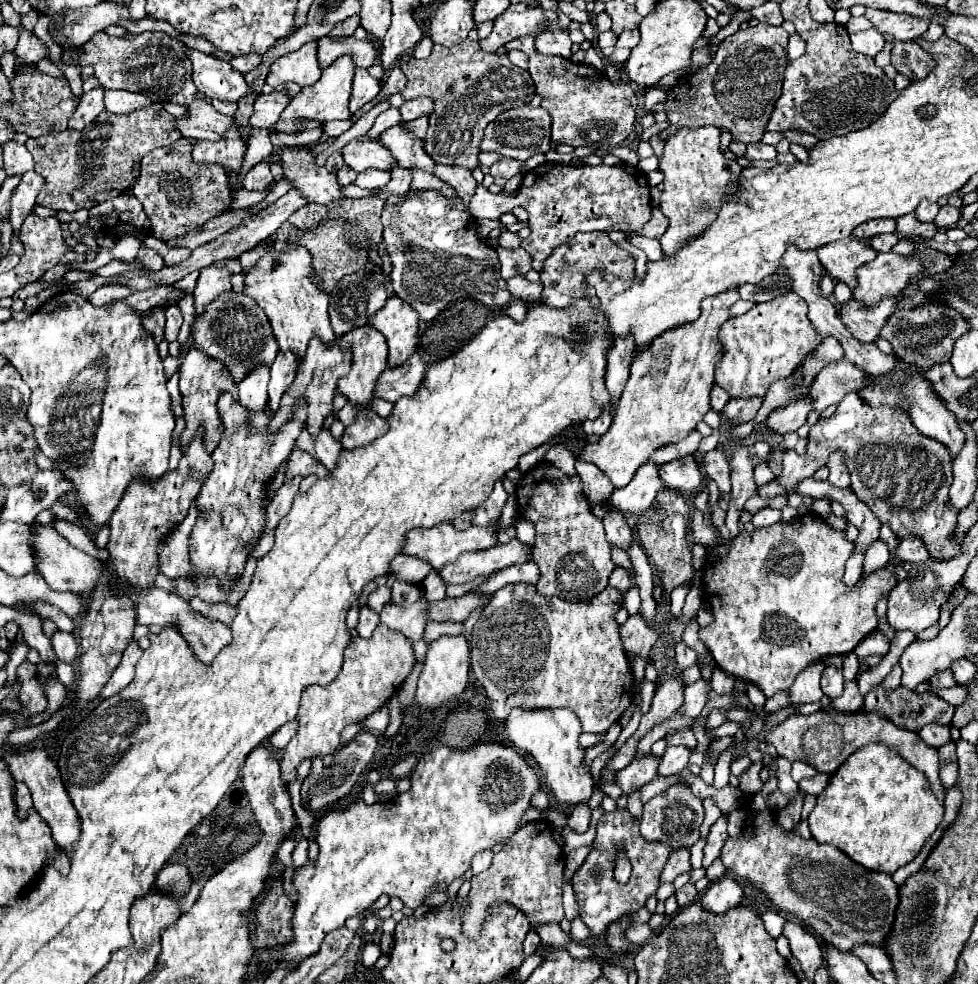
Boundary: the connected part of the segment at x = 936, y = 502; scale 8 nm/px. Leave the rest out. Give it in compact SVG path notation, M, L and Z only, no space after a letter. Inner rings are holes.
M856 391L848 393L836 407L832 417L820 417L816 425L810 427L808 435L808 453L800 457L798 453L786 451L782 473L776 477L776 481L786 489L786 493L794 493L796 485L812 477L816 469L826 465L828 453L832 449L844 449L844 459L852 477L852 491L858 495L860 501L864 501L872 513L880 519L880 523L888 523L892 531L904 539L904 537L920 537L930 553L932 559L946 561L952 557L958 557L962 553L962 539L956 537L956 525L958 525L958 513L948 505L948 491L952 483L952 461L948 447L942 445L936 439L930 439L922 435L910 421L910 417L900 409L890 407L872 407L862 397L858 397Z

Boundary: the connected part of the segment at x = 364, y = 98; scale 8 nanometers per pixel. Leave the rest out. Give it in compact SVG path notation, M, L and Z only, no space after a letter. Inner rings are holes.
M356 69L354 83L352 83L352 97L350 97L350 111L356 113L362 109L366 103L374 101L376 95L380 93L382 85L380 79L374 79L368 69Z

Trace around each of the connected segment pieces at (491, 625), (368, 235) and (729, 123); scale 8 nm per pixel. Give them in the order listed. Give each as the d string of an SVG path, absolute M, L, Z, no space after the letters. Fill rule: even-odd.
M511 583L492 593L490 603L474 625L470 657L472 671L486 689L496 719L504 721L514 707L568 707L578 715L584 731L606 733L634 697L634 677L620 641L620 625L614 619L620 609L618 601L622 601L622 593L610 585L592 601L575 603L558 597L544 597L536 593L532 585L524 583Z
M366 197L366 199L340 199L336 205L328 205L330 213L328 217L318 225L316 231L312 233L304 233L300 229L296 229L294 225L280 225L266 241L274 241L276 249L282 251L286 247L286 243L294 243L294 245L304 245L310 253L312 253L312 267L316 269L318 277L320 277L320 287L330 293L336 283L350 273L356 273L358 269L362 269L366 265L368 259L368 247L376 247L382 241L382 225L380 225L380 217L382 217L382 209L384 209L384 201L378 197Z
M760 23L756 27L740 29L738 33L726 37L716 51L716 57L710 65L684 73L674 87L668 89L666 101L656 103L652 113L666 111L668 127L660 131L660 141L664 143L672 133L688 127L702 127L714 125L718 129L728 129L732 139L744 143L760 143L768 117L782 93L782 79L784 69L788 65L786 55L788 33L782 27L772 27Z

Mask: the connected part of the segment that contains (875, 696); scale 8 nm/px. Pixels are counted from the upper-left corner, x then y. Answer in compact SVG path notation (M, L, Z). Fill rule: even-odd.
M880 685L874 687L866 697L864 697L864 711L868 713L876 713L882 717L888 717L888 721L892 721L896 727L908 729L908 731L920 731L924 725L928 723L942 723L942 725L950 725L952 717L954 717L954 705L946 703L944 699L930 695L930 693L914 693L908 689L896 689L896 691L884 691Z

